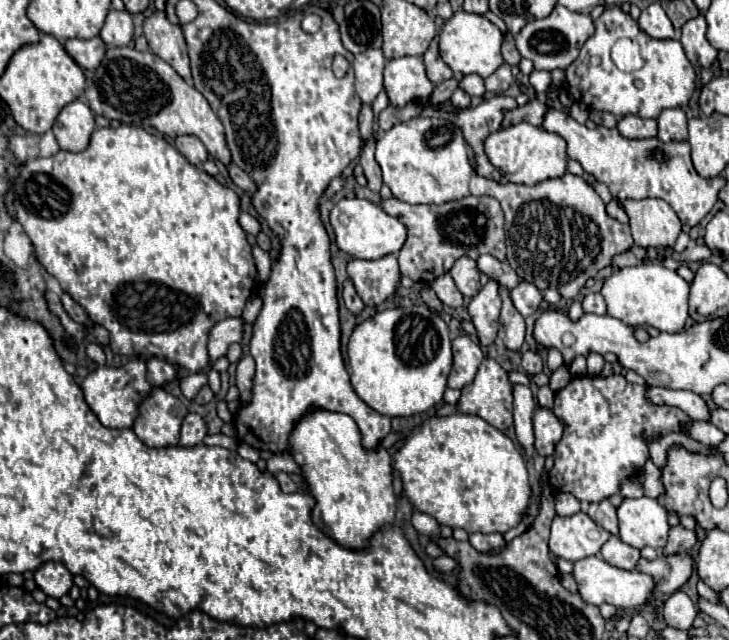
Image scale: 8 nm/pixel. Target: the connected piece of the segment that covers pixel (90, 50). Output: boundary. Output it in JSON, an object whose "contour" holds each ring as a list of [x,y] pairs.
{"contour":[[[94,36],[88,40],[80,40],[80,38],[64,40],[62,44],[64,44],[66,52],[70,54],[70,58],[80,68],[86,68],[86,70],[96,70],[96,66],[104,58],[104,50],[106,50],[106,44],[102,42],[100,36]]]}

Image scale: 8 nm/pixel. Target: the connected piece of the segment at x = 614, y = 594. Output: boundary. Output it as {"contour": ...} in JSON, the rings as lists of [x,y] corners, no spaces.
{"contour":[[[596,556],[578,560],[574,564],[574,578],[578,582],[580,596],[586,602],[594,604],[594,606],[600,606],[600,604],[606,602],[606,604],[612,604],[616,608],[634,610],[634,608],[646,606],[646,604],[650,604],[654,600],[654,578],[652,576],[646,576],[646,574],[642,574],[638,570],[616,568],[616,566],[608,564],[602,558],[596,558]]]}

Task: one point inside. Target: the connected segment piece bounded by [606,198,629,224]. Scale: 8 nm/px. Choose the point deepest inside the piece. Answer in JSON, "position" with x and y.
{"position":[612,208]}

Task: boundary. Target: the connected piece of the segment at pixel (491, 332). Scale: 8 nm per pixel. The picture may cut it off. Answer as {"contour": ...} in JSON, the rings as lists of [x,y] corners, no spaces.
{"contour":[[[488,280],[468,304],[468,312],[470,312],[472,324],[478,330],[478,338],[482,346],[490,346],[496,340],[500,306],[502,306],[500,284],[496,280]]]}

